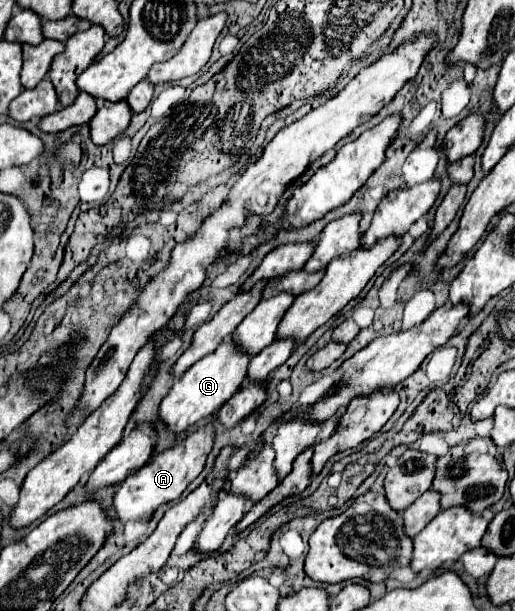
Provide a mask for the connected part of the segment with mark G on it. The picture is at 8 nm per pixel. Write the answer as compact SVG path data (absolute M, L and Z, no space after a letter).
M232 338L224 340L216 352L212 352L210 356L204 356L202 360L198 360L190 370L186 370L170 388L170 392L166 394L166 398L160 404L160 420L166 424L168 432L172 434L182 434L186 432L194 422L214 414L224 402L230 400L230 396L234 396L246 376L246 366L248 366L250 356L242 350L238 350L232 344Z

